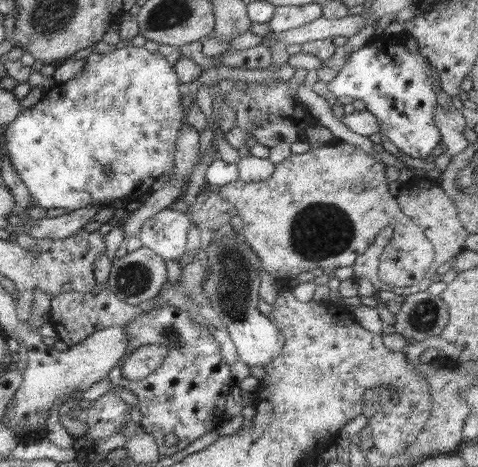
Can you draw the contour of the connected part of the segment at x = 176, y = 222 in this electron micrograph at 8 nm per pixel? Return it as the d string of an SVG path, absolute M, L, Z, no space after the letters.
M172 207L163 209L142 224L140 241L164 261L178 260L188 251L186 239L190 222L184 212Z

